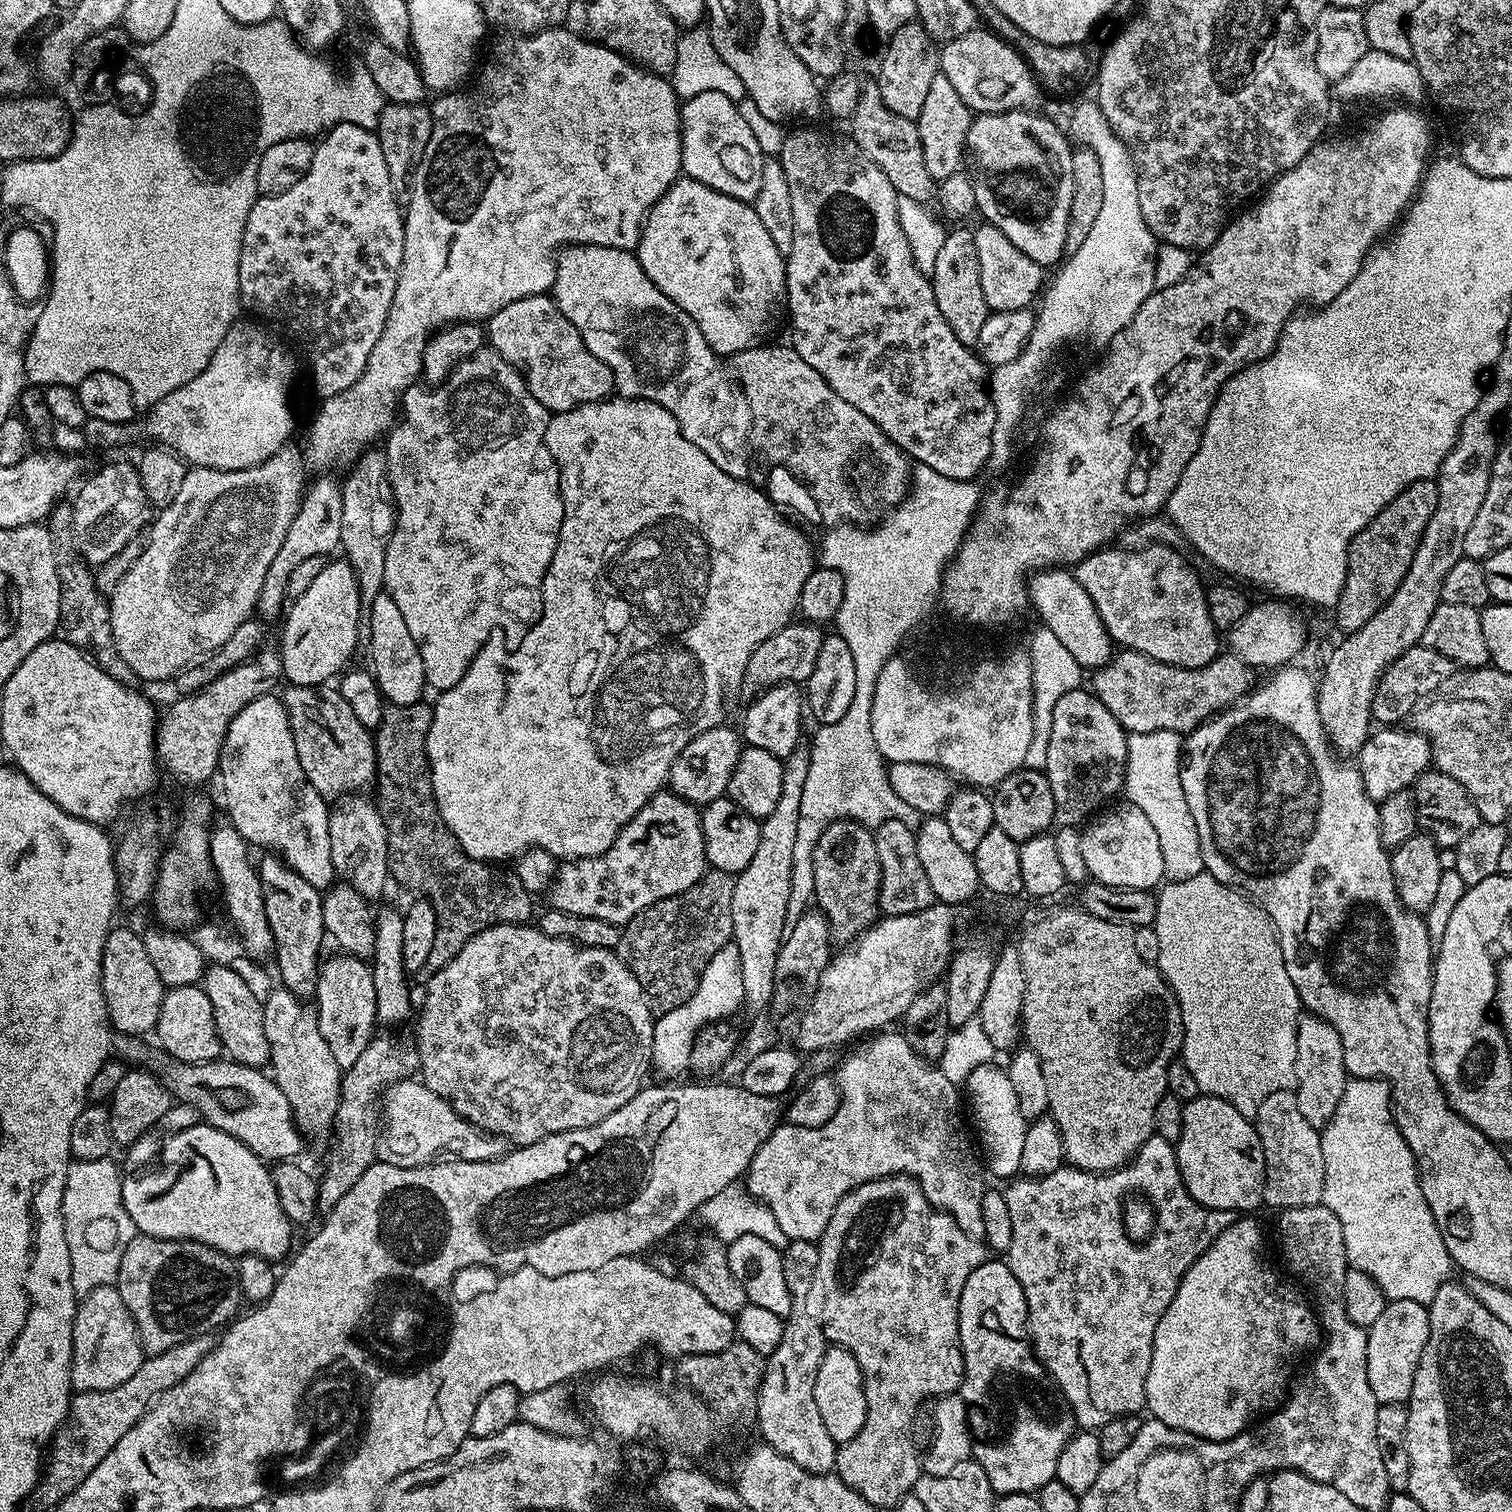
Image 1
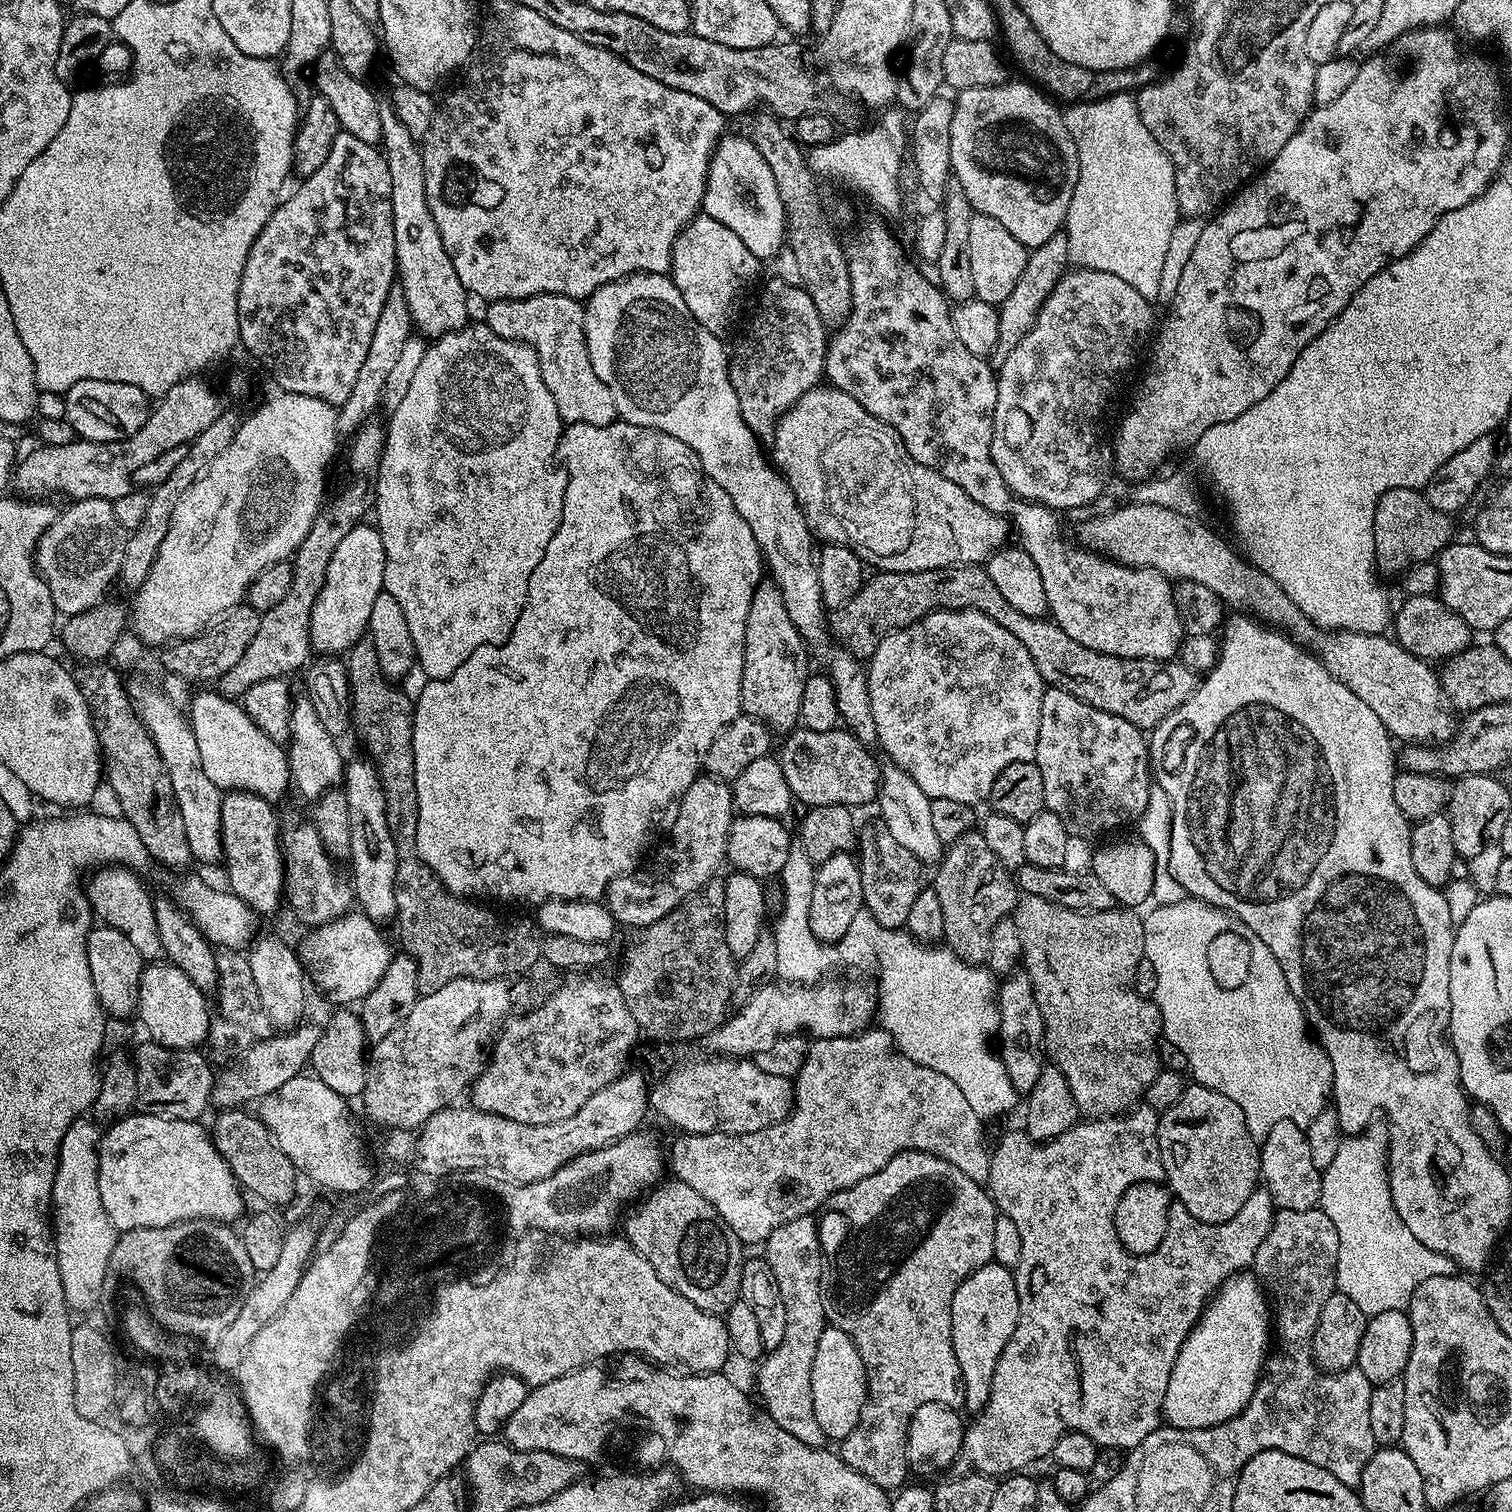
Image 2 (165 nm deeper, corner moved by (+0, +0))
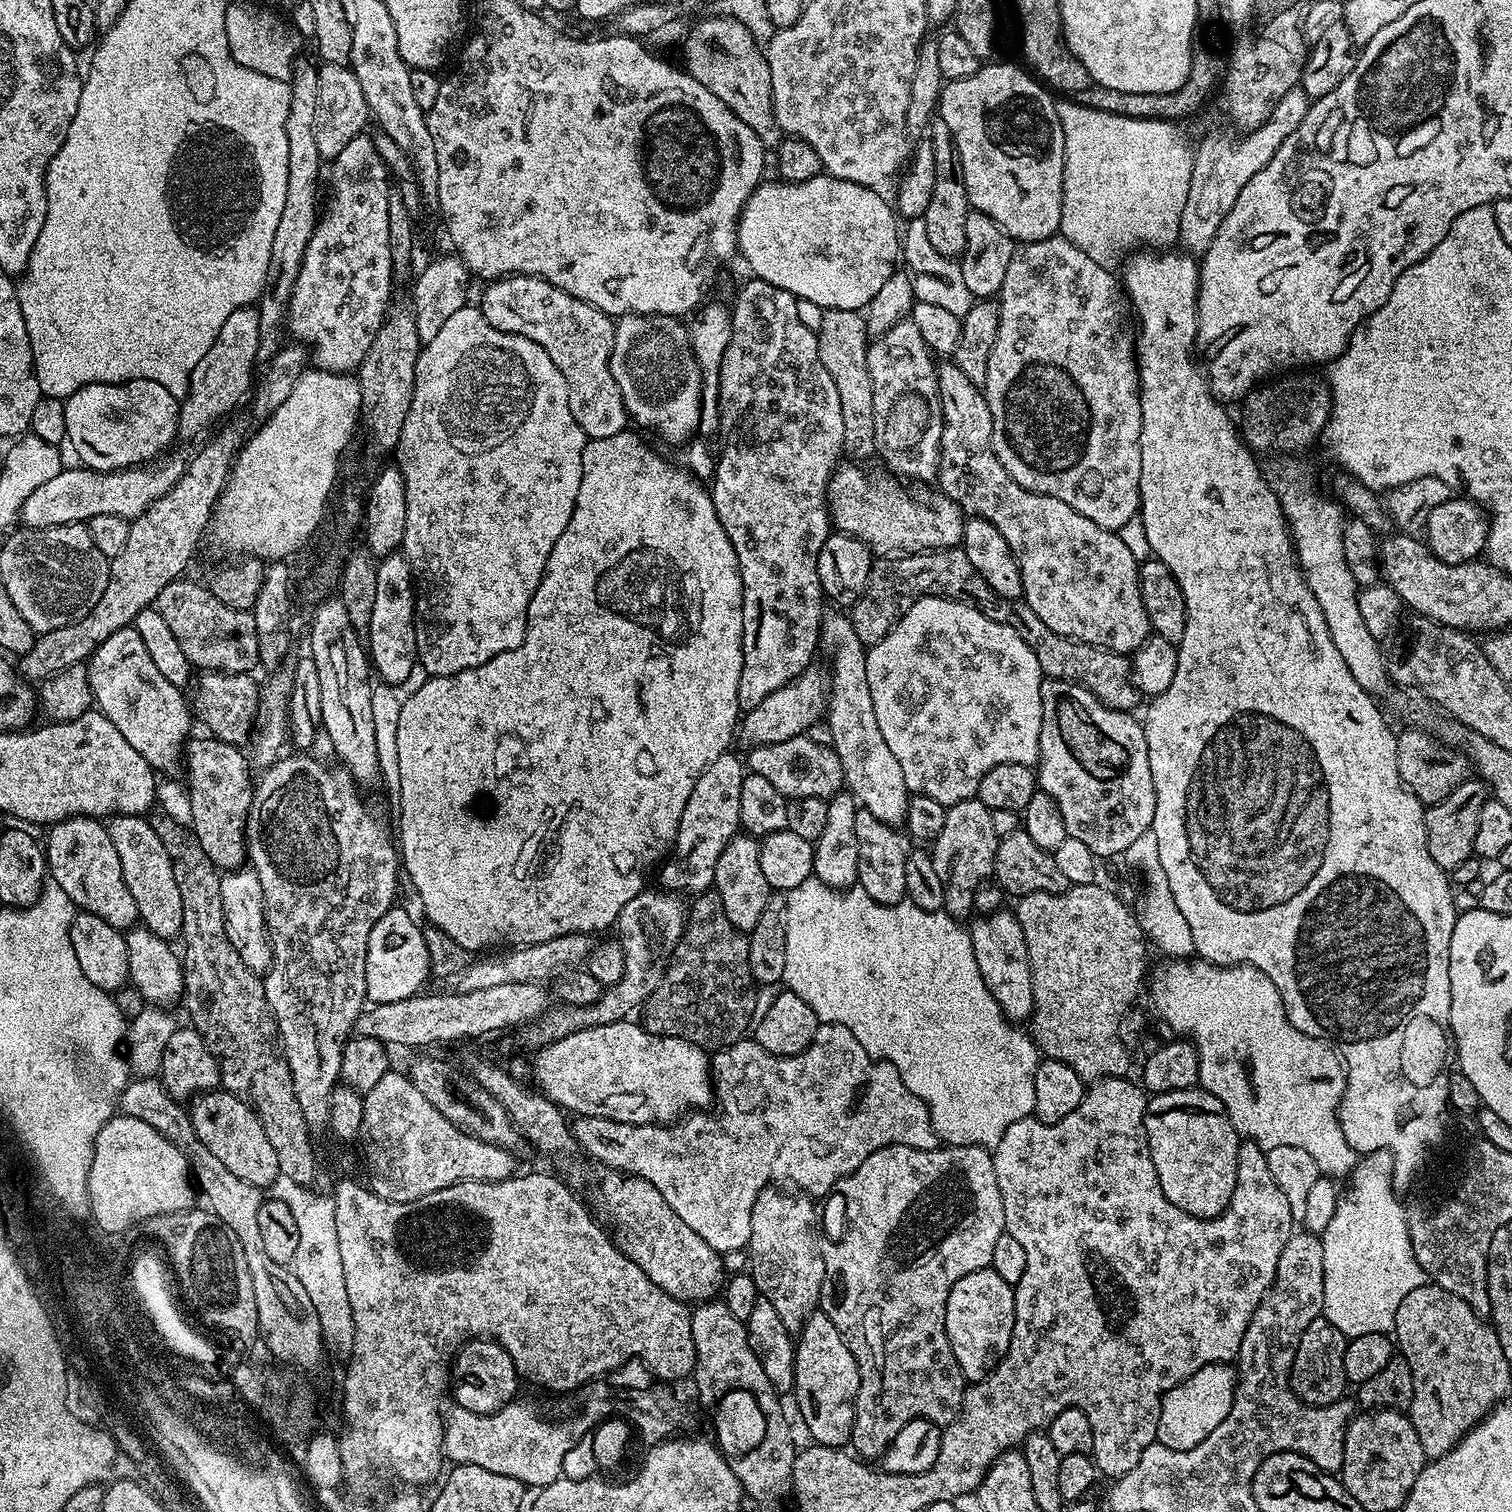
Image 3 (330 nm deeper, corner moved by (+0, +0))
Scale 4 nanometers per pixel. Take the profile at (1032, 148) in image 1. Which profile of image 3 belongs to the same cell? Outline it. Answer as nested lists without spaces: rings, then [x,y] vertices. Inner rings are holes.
[[[985,63],[977,72],[970,74],[970,78],[947,81],[944,87],[948,88],[940,92],[938,116],[946,122],[946,126],[950,126],[950,134],[958,146],[969,205],[975,211],[994,218],[994,222],[998,222],[1000,229],[1013,241],[1029,244],[1055,236],[1060,230],[1064,135],[1062,122],[1058,122],[1057,101],[1053,93],[1039,79],[1020,68],[1012,64]]]

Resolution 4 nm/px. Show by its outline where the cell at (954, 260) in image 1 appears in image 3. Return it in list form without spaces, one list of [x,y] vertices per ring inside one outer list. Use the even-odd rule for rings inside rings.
[[[936,118],[931,121],[930,139],[934,146],[934,194],[930,198],[930,206],[926,206],[923,214],[927,237],[937,257],[959,258],[964,255],[966,218],[970,211],[962,174],[962,158],[950,134],[950,126],[946,126],[944,120]]]

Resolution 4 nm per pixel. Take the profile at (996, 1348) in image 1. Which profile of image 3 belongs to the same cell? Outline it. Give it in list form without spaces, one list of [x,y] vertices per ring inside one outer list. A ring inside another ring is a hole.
[[[990,1266],[974,1270],[974,1274],[966,1274],[966,1278],[958,1278],[958,1282],[954,1282],[950,1298],[946,1298],[946,1334],[965,1381],[986,1379],[1008,1353],[1010,1338],[1014,1334],[1015,1305],[1013,1285],[994,1274]]]

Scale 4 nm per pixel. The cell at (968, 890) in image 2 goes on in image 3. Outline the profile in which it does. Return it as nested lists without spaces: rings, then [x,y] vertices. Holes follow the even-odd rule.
[[[975,798],[947,805],[946,822],[942,834],[931,841],[930,851],[934,871],[944,883],[943,911],[957,918],[971,917],[974,909],[974,894],[981,884],[989,883],[994,876],[994,854],[998,850],[1000,837],[994,830],[990,814],[992,809]]]

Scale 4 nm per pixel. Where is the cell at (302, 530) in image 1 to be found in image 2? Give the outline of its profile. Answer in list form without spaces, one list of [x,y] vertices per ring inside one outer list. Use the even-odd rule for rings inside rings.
[[[399,282],[393,283],[392,289],[386,294],[386,303],[378,314],[378,323],[374,325],[374,335],[370,338],[370,351],[362,361],[362,370],[358,370],[358,378],[354,378],[354,386],[350,386],[350,398],[339,405],[336,414],[336,430],[340,434],[351,434],[373,415],[372,411],[380,408],[382,386],[386,386],[386,377],[396,364],[406,338],[414,335],[414,325],[410,318],[410,308],[406,306],[406,294],[402,294]]]

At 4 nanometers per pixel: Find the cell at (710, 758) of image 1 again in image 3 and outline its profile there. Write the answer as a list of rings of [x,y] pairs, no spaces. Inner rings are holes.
[[[810,666],[798,678],[794,678],[786,686],[774,690],[758,702],[758,706],[747,709],[738,724],[738,740],[747,746],[786,742],[786,738],[794,738],[807,733],[810,726],[822,720],[828,707],[829,681],[816,666]]]

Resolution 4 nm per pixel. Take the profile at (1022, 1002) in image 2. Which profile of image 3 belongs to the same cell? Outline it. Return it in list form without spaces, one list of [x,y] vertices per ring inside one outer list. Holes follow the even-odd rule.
[[[1001,910],[980,914],[972,922],[970,931],[974,958],[978,958],[978,970],[982,970],[982,982],[986,982],[986,990],[994,994],[994,1002],[998,1002],[1007,1020],[1027,1021],[1032,1015],[1034,1006],[1034,982],[1026,950],[1026,938],[1022,934],[1022,926],[1015,911]]]

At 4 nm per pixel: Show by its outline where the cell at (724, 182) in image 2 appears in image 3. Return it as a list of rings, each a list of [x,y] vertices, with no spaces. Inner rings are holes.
[[[821,174],[810,178],[806,182],[798,182],[797,184],[789,184],[779,178],[773,178],[772,181],[761,182],[757,184],[756,189],[750,194],[750,198],[745,202],[743,210],[740,212],[740,220],[736,224],[736,246],[739,255],[744,255],[744,260],[748,263],[748,268],[753,277],[757,280],[765,280],[770,282],[770,286],[778,286],[782,290],[786,290],[797,300],[806,299],[808,302],[816,303],[822,309],[837,308],[838,310],[857,310],[867,309],[869,302],[874,298],[874,294],[878,294],[878,290],[882,290],[882,285],[886,282],[886,278],[890,278],[898,271],[896,259],[902,256],[902,232],[896,229],[897,213],[894,211],[893,205],[888,204],[879,196],[875,187],[867,184],[859,184],[858,182],[846,182],[839,180],[827,174]]]

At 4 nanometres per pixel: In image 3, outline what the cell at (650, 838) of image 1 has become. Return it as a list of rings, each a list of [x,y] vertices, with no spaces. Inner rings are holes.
[[[729,750],[714,758],[714,762],[702,770],[698,782],[694,782],[694,790],[690,790],[690,802],[686,802],[686,810],[682,810],[676,843],[672,845],[670,855],[659,869],[661,889],[673,894],[699,894],[713,887],[718,858],[740,828],[738,805],[742,799],[746,764],[734,753],[735,751]]]

